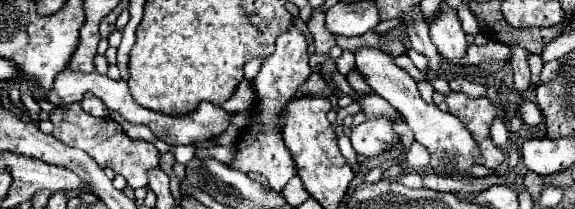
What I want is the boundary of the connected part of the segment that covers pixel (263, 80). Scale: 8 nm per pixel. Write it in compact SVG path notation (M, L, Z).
M291 26L285 34L277 38L275 52L263 62L259 74L251 82L257 94L257 108L255 108L251 124L241 130L241 140L237 144L237 154L231 168L241 170L245 174L263 174L275 192L281 192L295 174L295 162L283 144L277 118L283 114L287 100L297 92L297 88L309 76L311 76L311 68L309 68L307 40L297 26Z

